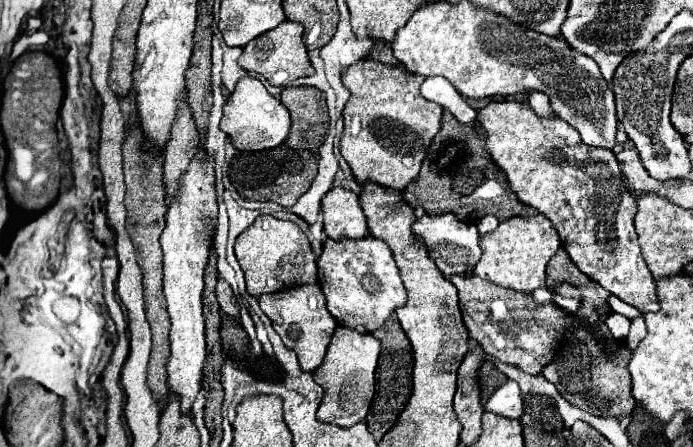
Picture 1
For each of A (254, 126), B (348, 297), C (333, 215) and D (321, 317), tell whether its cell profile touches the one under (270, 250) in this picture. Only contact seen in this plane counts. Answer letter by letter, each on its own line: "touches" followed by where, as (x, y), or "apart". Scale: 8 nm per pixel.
A: apart
B: touches (317, 270)
C: apart
D: touches (286, 289)

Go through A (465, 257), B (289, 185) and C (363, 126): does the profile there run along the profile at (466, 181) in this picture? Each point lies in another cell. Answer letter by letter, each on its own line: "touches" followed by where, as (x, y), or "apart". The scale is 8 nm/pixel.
A: touches (442, 213)
B: apart
C: touches (426, 152)

